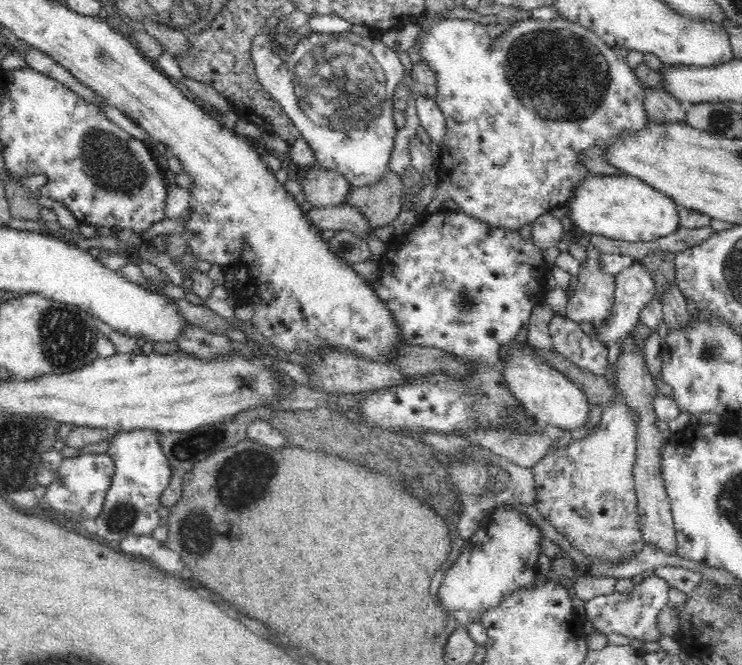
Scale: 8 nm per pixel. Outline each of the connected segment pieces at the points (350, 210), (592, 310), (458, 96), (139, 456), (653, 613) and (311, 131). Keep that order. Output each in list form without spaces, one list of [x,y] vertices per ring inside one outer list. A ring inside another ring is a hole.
[[[345,203],[339,206],[313,207],[305,212],[305,217],[318,230],[349,230],[364,240],[368,240],[374,230],[357,208]]]
[[[585,240],[587,248],[587,262],[578,274],[578,284],[569,296],[566,306],[566,317],[574,322],[588,322],[595,328],[602,326],[612,312],[615,301],[615,276],[606,274],[600,267],[600,255],[602,254],[589,240]]]
[[[531,18],[520,21],[516,26],[506,28],[503,34],[492,38],[488,35],[487,28],[484,25],[474,24],[472,20],[444,19],[438,24],[434,24],[428,32],[420,36],[418,41],[420,42],[422,61],[426,61],[436,73],[435,101],[444,114],[447,129],[446,136],[440,144],[440,154],[436,163],[439,187],[435,191],[436,196],[425,208],[426,214],[438,213],[444,200],[450,198],[458,203],[459,210],[482,222],[510,230],[520,229],[530,222],[533,223],[543,214],[550,213],[560,206],[566,206],[570,197],[574,194],[575,186],[585,176],[592,173],[577,158],[582,151],[592,147],[604,147],[616,137],[622,134],[630,134],[630,132],[640,132],[650,124],[651,120],[646,115],[643,101],[643,92],[647,87],[640,84],[633,67],[628,65],[626,59],[617,56],[614,48],[606,45],[597,37],[596,33],[570,20],[546,22]]]
[[[156,430],[115,432],[107,453],[115,460],[115,474],[106,501],[96,520],[96,535],[104,540],[119,542],[130,536],[151,536],[160,524],[158,510],[162,494],[172,480],[174,470],[162,451]]]
[[[657,574],[644,578],[636,584],[629,594],[604,594],[588,600],[585,604],[586,620],[590,620],[598,632],[602,634],[622,634],[626,638],[642,640],[642,642],[658,642],[663,634],[656,625],[658,614],[668,605],[670,585],[667,580]]]
[[[262,32],[254,37],[251,47],[251,58],[255,65],[258,82],[264,90],[278,101],[285,114],[294,123],[300,135],[314,151],[314,167],[324,170],[333,170],[346,176],[351,188],[360,188],[368,184],[376,184],[389,170],[390,156],[394,148],[394,136],[399,130],[395,126],[393,96],[396,87],[404,83],[404,66],[402,66],[396,51],[384,43],[370,37],[358,38],[358,44],[352,44],[346,38],[338,38],[340,33],[319,34],[312,33],[303,36],[295,46],[289,43],[281,45],[276,42],[275,36]],[[374,56],[382,66],[380,72],[372,68]]]

